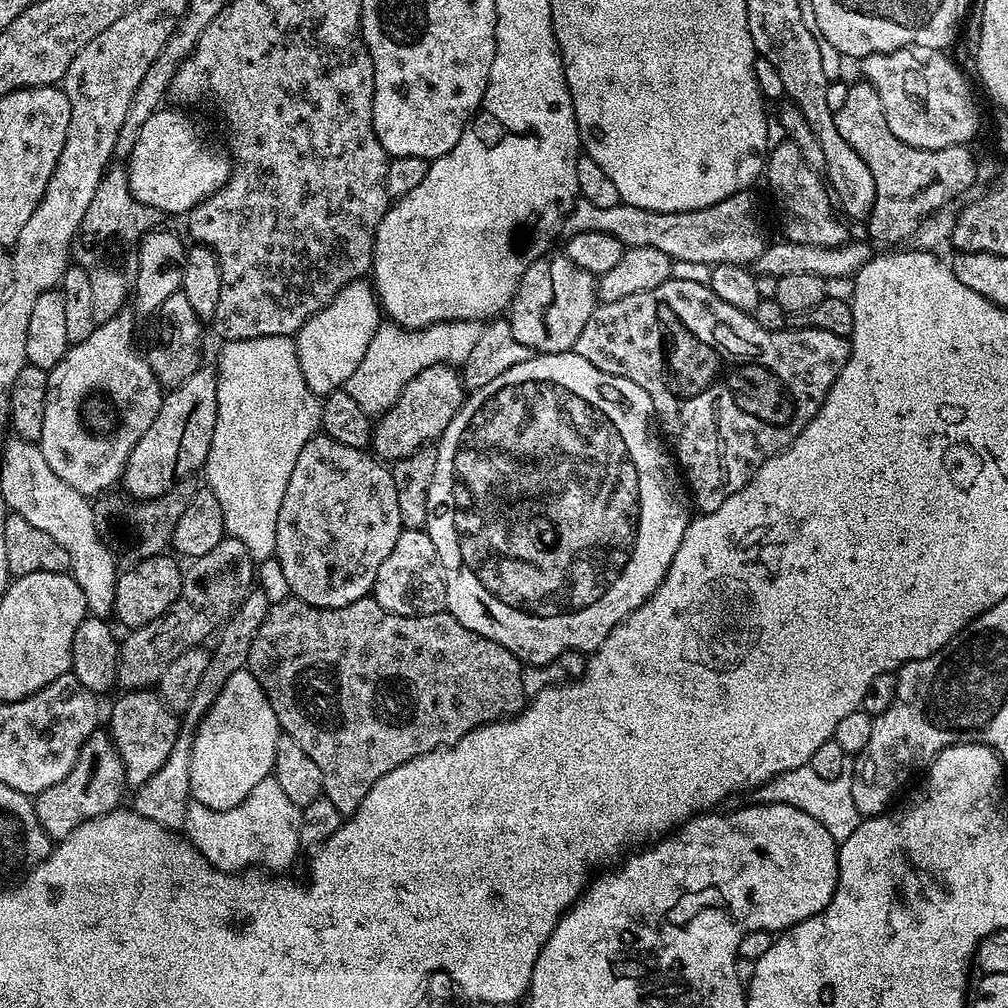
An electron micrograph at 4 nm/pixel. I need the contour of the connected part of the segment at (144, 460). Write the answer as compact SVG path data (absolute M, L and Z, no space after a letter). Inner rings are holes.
M201 366L197 372L190 374L190 378L186 378L186 382L182 382L182 386L171 389L165 395L162 406L158 410L158 418L154 418L154 422L150 422L150 430L146 430L146 434L142 434L142 438L138 438L138 442L134 446L134 450L130 452L130 458L126 466L124 467L124 475L122 477L122 485L129 492L129 497L135 498L137 501L142 500L155 500L157 496L166 494L171 488L176 487L178 483L178 477L176 475L181 472L181 477L192 478L192 475L199 473L203 469L205 462L208 460L210 454L210 442L214 438L214 422L218 422L218 390L216 389L216 374L211 367Z

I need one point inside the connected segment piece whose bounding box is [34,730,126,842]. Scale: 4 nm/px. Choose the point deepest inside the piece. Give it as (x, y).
(93, 787)

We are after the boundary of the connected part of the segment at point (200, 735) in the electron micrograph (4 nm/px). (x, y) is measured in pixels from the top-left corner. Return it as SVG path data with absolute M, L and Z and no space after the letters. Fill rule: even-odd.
M247 670L230 674L226 686L222 686L218 698L204 715L192 738L191 799L210 810L230 810L230 806L238 806L238 802L242 802L254 786L258 786L258 782L273 775L281 734L274 706L270 706L254 674Z

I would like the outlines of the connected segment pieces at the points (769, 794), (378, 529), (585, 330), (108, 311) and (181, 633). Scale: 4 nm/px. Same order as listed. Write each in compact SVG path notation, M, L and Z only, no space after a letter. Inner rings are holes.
M810 766L788 770L772 777L761 788L755 789L754 800L758 804L794 806L798 810L810 814L810 818L814 818L814 822L822 822L822 826L826 826L826 830L830 830L830 838L834 838L837 842L850 838L850 834L854 834L854 830L858 830L862 819L858 806L854 806L852 780L822 778Z
M317 434L309 438L306 446L302 446L302 454L298 454L298 462L294 462L294 471L290 473L290 482L286 482L286 494L282 494L282 507L278 509L275 558L286 574L291 595L310 606L341 608L350 606L350 602L358 602L363 596L369 595L378 578L378 566L382 566L382 561L390 555L390 550L394 550L394 542L398 542L400 537L402 525L398 514L398 490L394 490L394 478L391 471L375 455L367 456L368 454L367 451L351 448L329 436Z
M670 279L662 282L662 286L654 286L654 290L646 290L642 294L630 294L630 298L622 298L618 302L597 303L594 314L590 314L590 322L586 322L586 326L582 326L582 334L578 334L574 351L579 359L590 362L590 366L597 368L601 374L630 378L632 383L640 387L640 391L650 394L650 402L654 402L656 411L655 419L662 432L664 427L663 435L686 481L691 503L695 507L697 504L700 507L699 511L705 513L718 510L718 506L722 506L726 498L738 494L738 490L745 488L749 479L755 476L757 468L761 468L771 456L777 456L779 452L789 448L794 438L802 434L804 427L818 414L838 374L846 366L850 344L845 337L830 334L830 330L817 328L794 328L783 332L762 330L762 326L758 326L758 322L753 320L749 313L730 306L730 302L722 302L722 298L718 298L718 294L714 294L707 284Z
M112 166L105 172L102 182L98 182L98 190L94 190L94 198L90 202L86 214L82 218L82 226L76 231L74 260L82 270L86 270L86 278L90 278L90 290L94 294L94 318L97 324L104 324L114 318L129 303L136 287L138 274L138 256L140 243L146 233L153 231L162 220L156 209L138 202L128 185L128 169L124 166Z
M225 535L224 540L222 542L218 542L218 546L214 546L214 550L210 550L210 554L202 554L201 556L195 557L195 559L193 559L189 564L192 565L190 565L189 568L186 568L186 571L184 572L184 585L182 586L182 590L178 594L178 598L175 600L175 602L173 602L172 605L170 605L170 607L168 607L165 612L161 614L161 616L154 618L154 622L146 622L146 626L131 629L131 631L127 633L128 637L126 637L125 640L123 637L122 643L120 644L120 657L116 663L116 684L119 685L121 689L148 690L153 686L159 685L162 674L170 666L170 662L174 662L174 658L178 658L178 654L182 654L186 650L203 645L205 643L203 640L206 639L212 631L215 633L217 630L223 629L224 625L232 619L232 613L239 608L240 603L244 601L249 592L253 591L254 561L252 555L248 553L246 546L242 546L242 542L238 542L238 540L233 536Z

